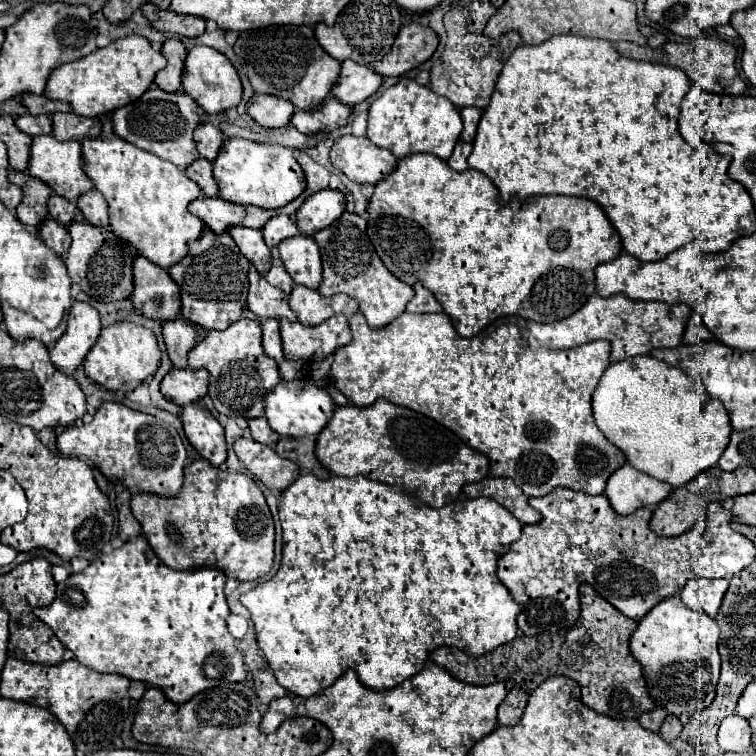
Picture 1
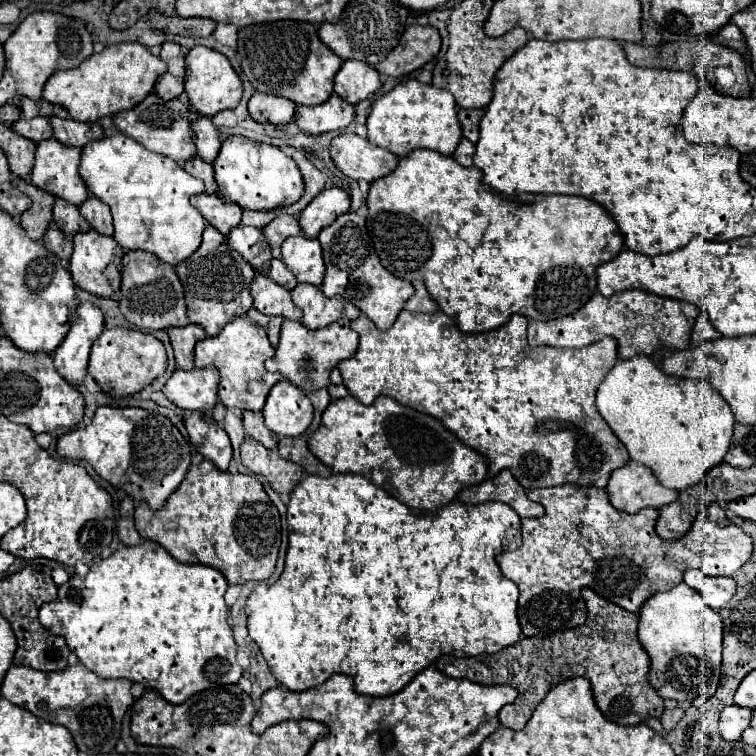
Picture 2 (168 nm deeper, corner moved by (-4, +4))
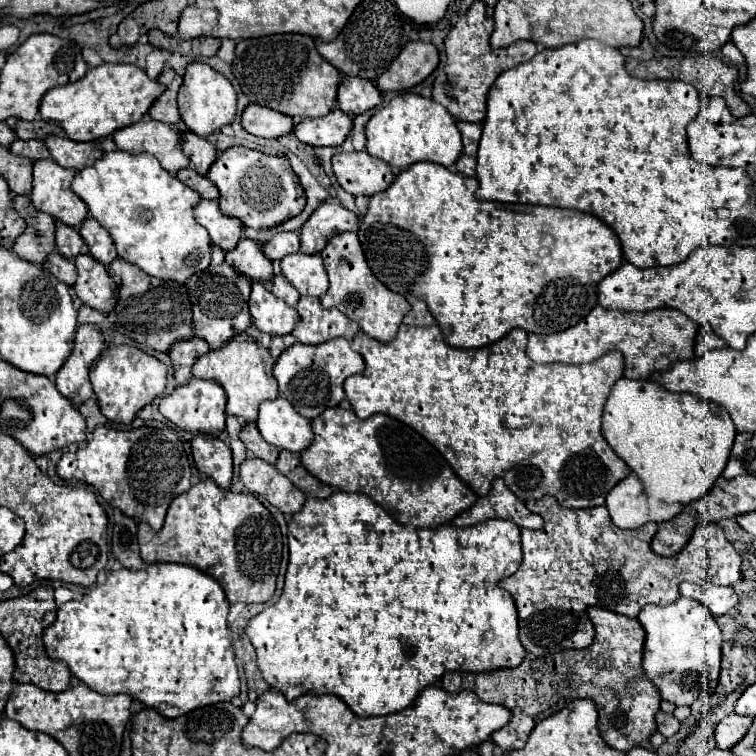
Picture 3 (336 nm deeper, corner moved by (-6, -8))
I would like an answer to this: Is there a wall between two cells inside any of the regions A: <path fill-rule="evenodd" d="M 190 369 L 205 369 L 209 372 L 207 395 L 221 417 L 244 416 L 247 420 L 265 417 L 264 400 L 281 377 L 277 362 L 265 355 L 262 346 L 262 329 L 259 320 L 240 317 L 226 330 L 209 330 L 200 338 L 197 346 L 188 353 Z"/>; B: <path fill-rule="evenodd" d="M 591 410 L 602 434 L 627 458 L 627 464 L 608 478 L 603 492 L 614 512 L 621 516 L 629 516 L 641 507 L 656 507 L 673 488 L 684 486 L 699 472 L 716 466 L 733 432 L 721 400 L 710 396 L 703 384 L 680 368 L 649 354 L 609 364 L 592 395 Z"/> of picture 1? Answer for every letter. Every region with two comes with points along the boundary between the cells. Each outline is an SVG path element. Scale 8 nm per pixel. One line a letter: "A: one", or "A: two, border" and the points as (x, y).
A: one
B: two, border (627, 463), (657, 479), (669, 483), (673, 487)

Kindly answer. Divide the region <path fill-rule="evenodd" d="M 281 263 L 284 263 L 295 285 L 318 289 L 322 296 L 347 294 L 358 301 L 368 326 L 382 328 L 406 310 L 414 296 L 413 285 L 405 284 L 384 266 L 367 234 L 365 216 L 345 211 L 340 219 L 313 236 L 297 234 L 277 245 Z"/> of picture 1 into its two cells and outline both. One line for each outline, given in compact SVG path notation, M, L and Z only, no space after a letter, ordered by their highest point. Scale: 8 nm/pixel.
M345 211L340 219L313 235L321 253L323 278L318 287L322 296L347 294L358 301L368 326L382 328L394 321L406 310L414 296L413 285L405 284L393 276L384 266L367 234L365 216Z
M297 234L277 245L281 263L284 263L295 285L318 289L323 278L319 246L313 236Z

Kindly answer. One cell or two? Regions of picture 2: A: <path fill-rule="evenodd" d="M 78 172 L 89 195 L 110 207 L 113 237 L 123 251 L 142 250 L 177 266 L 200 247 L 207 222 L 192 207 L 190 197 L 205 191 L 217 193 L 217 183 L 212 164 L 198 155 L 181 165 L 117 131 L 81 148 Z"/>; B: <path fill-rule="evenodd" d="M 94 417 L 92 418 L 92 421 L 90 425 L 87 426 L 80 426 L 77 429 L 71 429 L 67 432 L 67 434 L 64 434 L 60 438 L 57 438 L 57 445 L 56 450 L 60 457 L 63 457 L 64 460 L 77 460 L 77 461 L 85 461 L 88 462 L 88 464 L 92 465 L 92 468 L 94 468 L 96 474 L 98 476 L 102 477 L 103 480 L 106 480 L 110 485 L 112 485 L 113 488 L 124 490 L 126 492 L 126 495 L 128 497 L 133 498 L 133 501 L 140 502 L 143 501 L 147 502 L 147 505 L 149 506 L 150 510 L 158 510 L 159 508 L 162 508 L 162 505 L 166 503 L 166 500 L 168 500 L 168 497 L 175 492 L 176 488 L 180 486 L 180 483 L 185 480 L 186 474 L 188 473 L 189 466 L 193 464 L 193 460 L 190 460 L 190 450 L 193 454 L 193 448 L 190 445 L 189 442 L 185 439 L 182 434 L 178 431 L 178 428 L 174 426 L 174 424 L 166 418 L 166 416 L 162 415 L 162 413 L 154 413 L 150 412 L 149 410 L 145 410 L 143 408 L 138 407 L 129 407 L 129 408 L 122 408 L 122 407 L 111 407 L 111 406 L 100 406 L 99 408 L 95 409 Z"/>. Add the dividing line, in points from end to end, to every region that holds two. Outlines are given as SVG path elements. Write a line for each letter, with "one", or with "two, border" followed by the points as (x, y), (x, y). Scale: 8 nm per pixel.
A: two, border (183, 165), (188, 172), (202, 182), (205, 190)
B: one

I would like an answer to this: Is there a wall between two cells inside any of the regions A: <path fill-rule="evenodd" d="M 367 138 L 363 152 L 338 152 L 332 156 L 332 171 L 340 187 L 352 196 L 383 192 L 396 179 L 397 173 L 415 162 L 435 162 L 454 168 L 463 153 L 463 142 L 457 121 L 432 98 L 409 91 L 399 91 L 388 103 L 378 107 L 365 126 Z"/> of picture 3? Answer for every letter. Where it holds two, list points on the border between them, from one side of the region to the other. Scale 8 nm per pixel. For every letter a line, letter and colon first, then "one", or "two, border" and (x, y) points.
A: two, border (364, 151), (383, 159), (397, 172)

